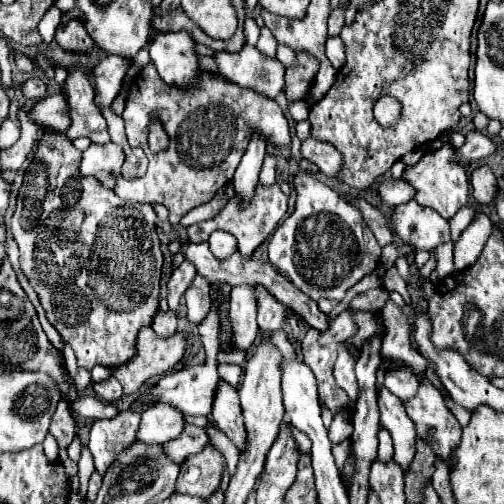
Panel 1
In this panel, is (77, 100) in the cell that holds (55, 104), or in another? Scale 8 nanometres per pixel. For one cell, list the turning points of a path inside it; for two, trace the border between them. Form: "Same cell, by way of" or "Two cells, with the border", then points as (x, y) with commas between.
Two cells, with the border (61, 92), (64, 94), (64, 97), (66, 98), (66, 103), (68, 104), (68, 115), (70, 120), (69, 127), (65, 132)

